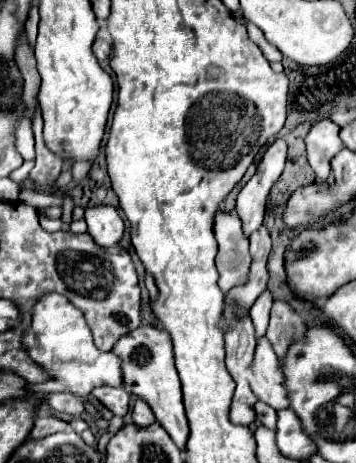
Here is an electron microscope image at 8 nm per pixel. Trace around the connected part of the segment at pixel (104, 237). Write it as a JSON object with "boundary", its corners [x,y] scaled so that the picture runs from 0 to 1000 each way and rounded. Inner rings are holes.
{"boundary":[[[315,445],[242,449],[236,475],[247,484],[247,505],[287,536],[326,531],[348,505],[348,475]]]}

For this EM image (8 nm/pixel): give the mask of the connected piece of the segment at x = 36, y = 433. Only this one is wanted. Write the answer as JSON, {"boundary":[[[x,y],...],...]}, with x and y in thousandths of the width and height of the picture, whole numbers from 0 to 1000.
{"boundary":[[[107,898],[107,907],[96,907],[96,924],[84,933],[84,946],[124,946],[157,933],[180,933],[191,929],[191,911],[163,903],[163,898]]]}

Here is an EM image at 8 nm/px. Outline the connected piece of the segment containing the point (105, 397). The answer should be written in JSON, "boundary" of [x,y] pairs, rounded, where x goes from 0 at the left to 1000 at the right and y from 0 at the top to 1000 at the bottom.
{"boundary":[[[281,834],[281,838],[264,838],[258,847],[264,860],[275,860],[315,894],[331,894],[331,898],[348,898],[360,890],[360,868],[365,868],[365,855],[348,838],[315,838],[315,834]]]}

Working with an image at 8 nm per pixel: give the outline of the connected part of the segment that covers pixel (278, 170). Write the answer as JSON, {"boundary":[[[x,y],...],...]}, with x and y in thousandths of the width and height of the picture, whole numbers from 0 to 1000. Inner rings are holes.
{"boundary":[[[781,298],[736,337],[719,376],[691,393],[691,402],[669,419],[663,458],[697,510],[736,488],[753,415],[787,384],[798,367],[798,350],[803,350],[803,307]]]}

